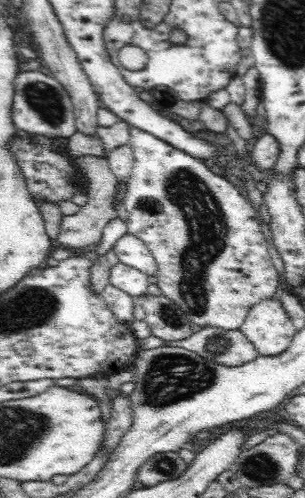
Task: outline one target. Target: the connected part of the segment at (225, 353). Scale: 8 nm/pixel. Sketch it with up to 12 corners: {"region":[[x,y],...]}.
{"region":[[208,326],[170,345],[226,367],[258,356],[238,329]]}

